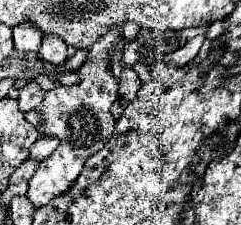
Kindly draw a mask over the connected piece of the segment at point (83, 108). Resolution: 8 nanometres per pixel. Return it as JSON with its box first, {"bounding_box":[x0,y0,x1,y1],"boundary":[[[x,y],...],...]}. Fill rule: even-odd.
{"bounding_box":[27,24,123,208],"boundary":[[[117,24],[109,28],[109,32],[89,48],[85,64],[77,70],[79,82],[73,86],[55,86],[53,90],[45,92],[45,100],[37,106],[37,112],[41,114],[43,136],[57,136],[61,144],[49,158],[45,158],[37,166],[33,178],[29,180],[27,198],[31,200],[33,206],[37,208],[45,206],[61,192],[67,192],[81,174],[85,160],[93,156],[97,150],[101,150],[103,144],[115,132],[115,118],[111,114],[111,104],[119,98],[119,92],[117,92],[117,78],[109,70],[109,64],[113,46],[121,40],[123,40],[123,26]]]}

